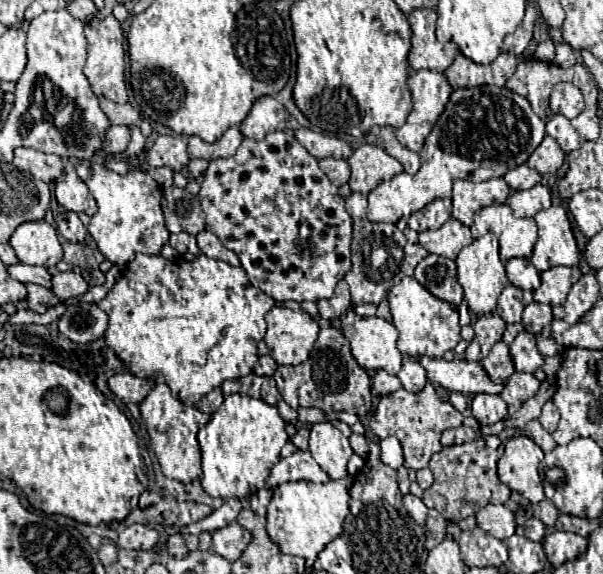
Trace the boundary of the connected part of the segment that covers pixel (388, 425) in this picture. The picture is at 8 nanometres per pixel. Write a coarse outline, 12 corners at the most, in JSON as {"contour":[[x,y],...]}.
{"contour":[[434,386],[382,396],[370,418],[420,470],[464,416]]}

